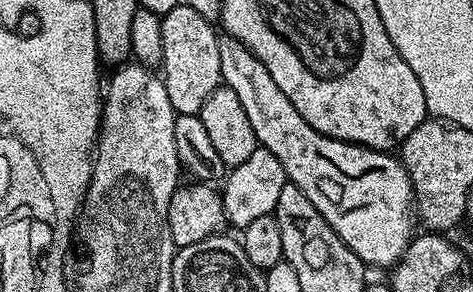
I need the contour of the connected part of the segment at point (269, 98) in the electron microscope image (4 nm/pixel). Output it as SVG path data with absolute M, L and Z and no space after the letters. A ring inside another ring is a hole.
M227 36L220 38L218 44L218 60L222 60L222 82L223 85L234 88L238 95L238 101L246 112L254 128L254 136L257 143L263 149L274 152L278 156L278 164L282 164L285 179L291 185L297 186L318 208L318 212L334 228L339 238L359 256L365 264L372 266L385 266L391 268L399 262L400 257L406 252L406 248L412 243L414 231L418 226L414 217L414 199L412 197L412 177L403 161L395 153L383 150L371 150L369 146L357 146L354 142L343 142L337 138L326 136L315 130L286 100L286 92L274 84L274 76L266 72L266 64L262 64L249 50L245 49L237 38Z

